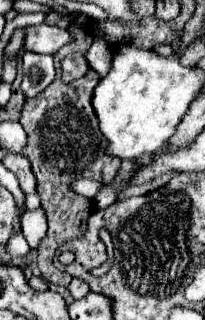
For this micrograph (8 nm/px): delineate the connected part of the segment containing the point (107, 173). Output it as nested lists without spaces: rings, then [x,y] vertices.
[[[68,26],[68,32],[72,32],[74,42],[68,46],[62,46],[62,50],[56,52],[56,56],[54,56],[56,78],[54,78],[52,86],[48,86],[48,90],[44,90],[44,94],[38,94],[36,98],[26,100],[22,118],[20,118],[20,124],[22,124],[24,132],[28,134],[28,144],[22,150],[22,156],[26,156],[32,164],[32,172],[38,180],[38,196],[42,200],[42,208],[48,218],[48,234],[42,238],[42,242],[38,246],[38,268],[42,272],[42,278],[46,278],[46,282],[52,282],[56,286],[68,286],[72,280],[70,274],[58,270],[52,264],[56,250],[66,240],[82,236],[86,232],[86,220],[94,212],[92,200],[78,196],[76,192],[70,190],[68,184],[74,180],[76,174],[82,174],[90,180],[100,180],[100,182],[108,180],[110,182],[116,176],[116,172],[120,170],[120,160],[108,156],[104,150],[106,140],[98,130],[96,114],[90,104],[92,92],[94,92],[100,76],[96,72],[90,72],[90,76],[86,76],[82,80],[74,80],[70,84],[64,84],[60,78],[62,58],[66,58],[68,54],[74,54],[74,52],[88,52],[88,48],[92,46],[92,36],[86,30]]]

